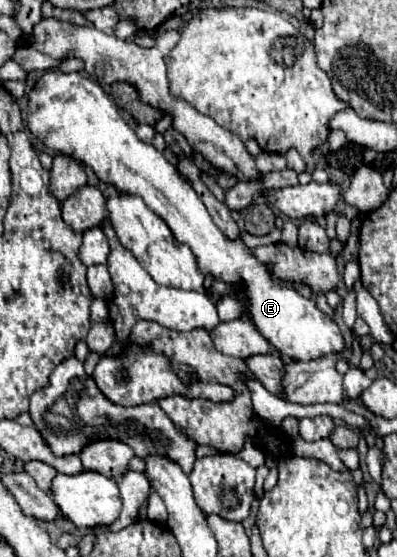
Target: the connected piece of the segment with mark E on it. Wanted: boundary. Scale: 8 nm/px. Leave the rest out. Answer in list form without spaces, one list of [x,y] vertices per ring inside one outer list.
[[[49,69],[29,93],[27,115],[29,131],[49,149],[87,163],[101,181],[115,185],[119,191],[139,195],[163,217],[173,235],[193,249],[205,275],[223,279],[231,287],[245,283],[249,319],[275,351],[297,361],[311,361],[331,351],[343,351],[345,343],[335,321],[321,313],[313,299],[301,297],[291,287],[281,287],[241,239],[229,241],[213,223],[191,185],[175,173],[177,169],[153,145],[137,139],[135,131],[119,115],[113,99],[91,77]]]

